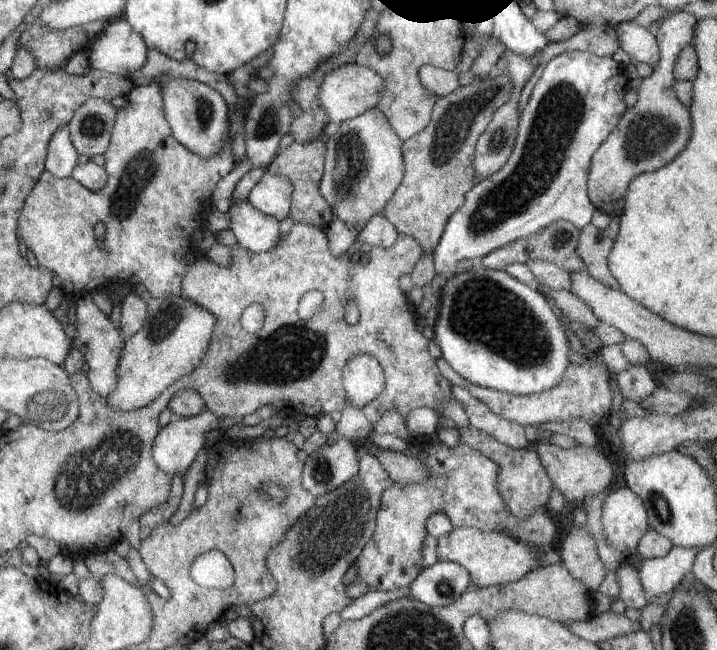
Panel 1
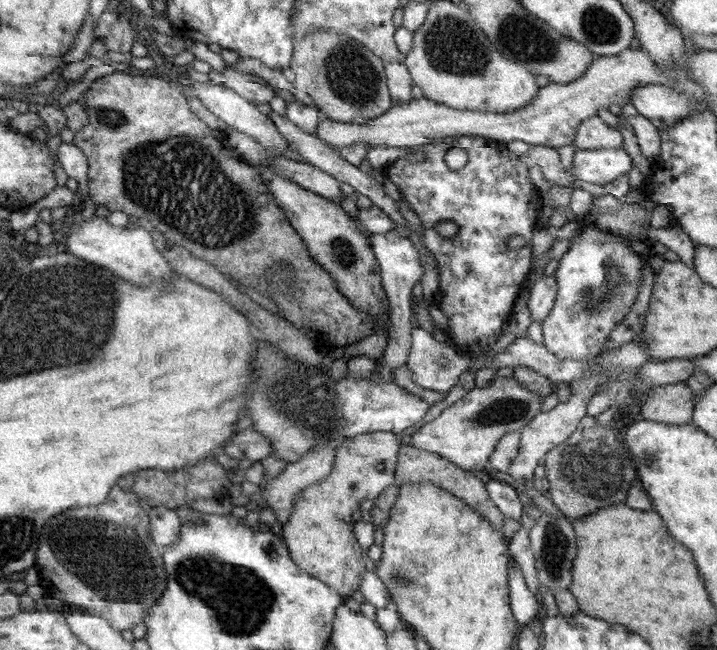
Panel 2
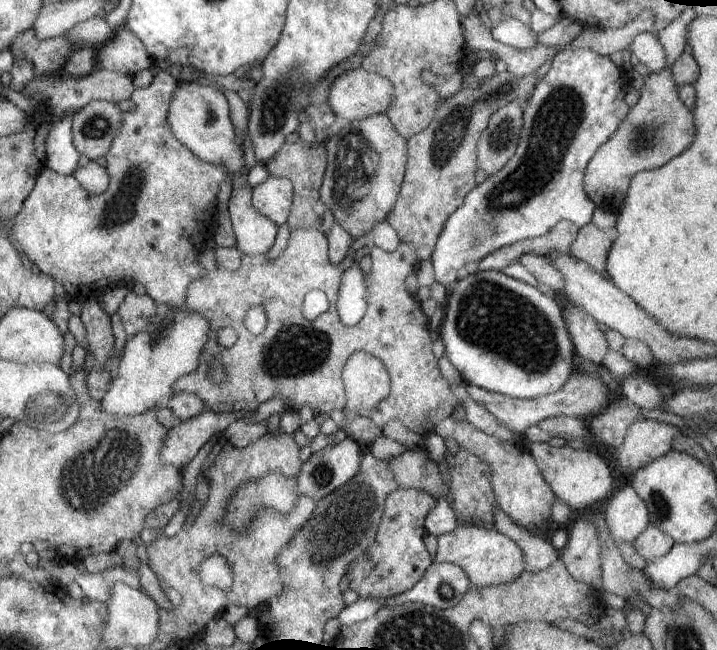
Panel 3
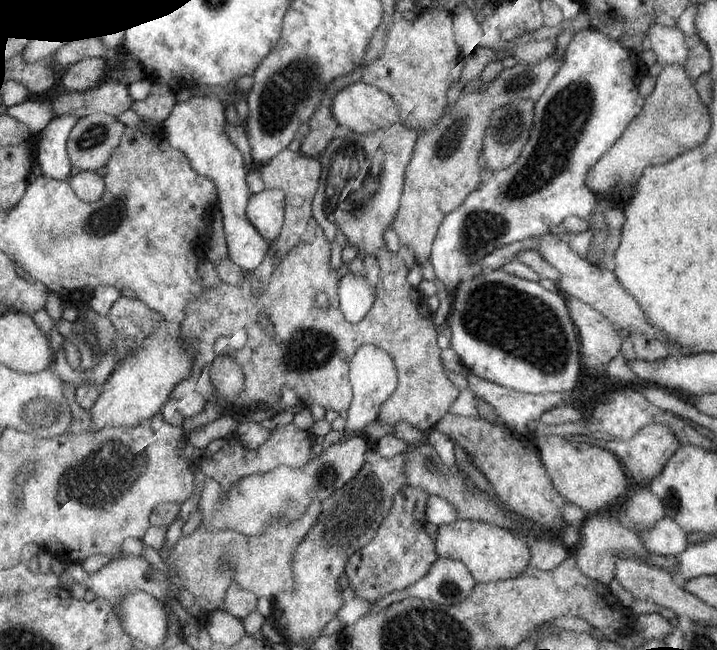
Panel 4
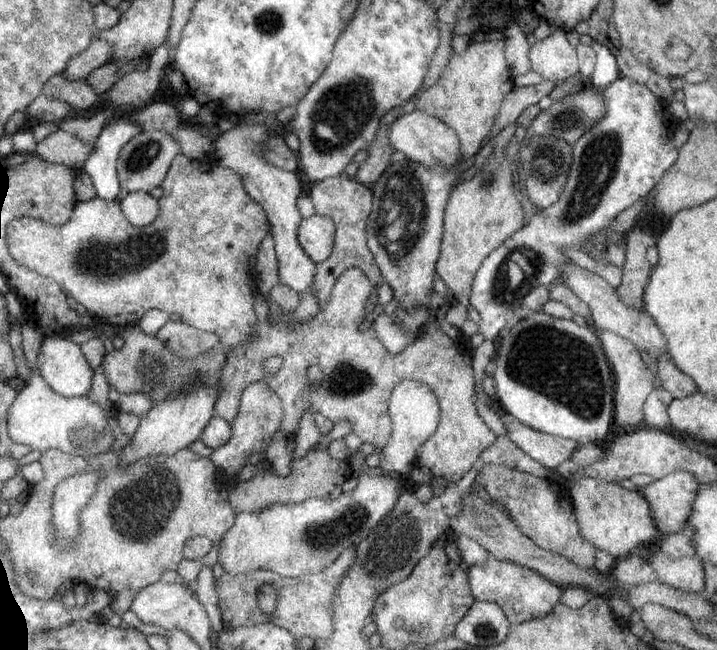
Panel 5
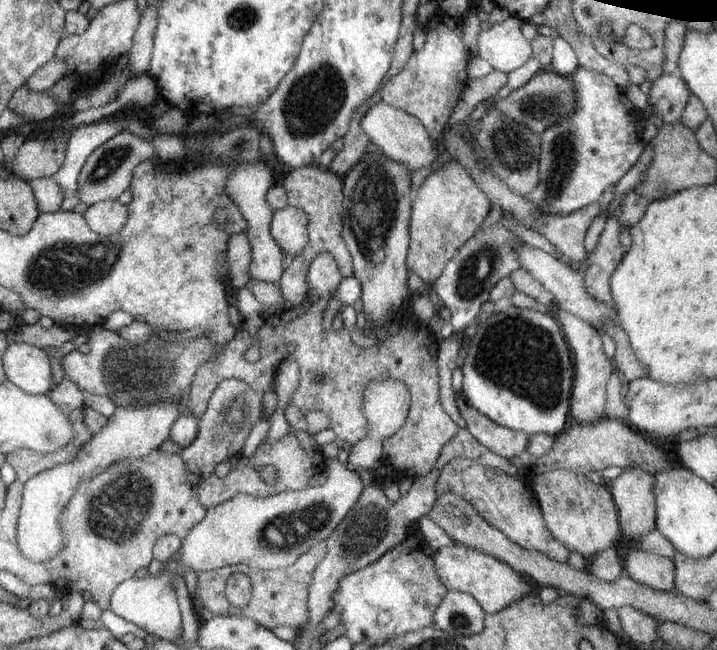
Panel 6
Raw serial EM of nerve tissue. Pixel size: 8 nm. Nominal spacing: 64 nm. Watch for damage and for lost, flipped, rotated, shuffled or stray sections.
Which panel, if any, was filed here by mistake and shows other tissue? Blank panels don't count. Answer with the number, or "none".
2

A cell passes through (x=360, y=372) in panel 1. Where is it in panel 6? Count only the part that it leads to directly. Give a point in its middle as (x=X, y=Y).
(x=386, y=405)

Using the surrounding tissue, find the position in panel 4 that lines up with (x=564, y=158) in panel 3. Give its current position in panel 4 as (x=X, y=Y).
(x=572, y=154)

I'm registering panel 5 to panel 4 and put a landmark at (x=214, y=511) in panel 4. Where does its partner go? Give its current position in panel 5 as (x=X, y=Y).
(x=244, y=545)

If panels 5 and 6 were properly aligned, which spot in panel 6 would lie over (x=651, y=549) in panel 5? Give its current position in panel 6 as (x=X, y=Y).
(x=620, y=546)

